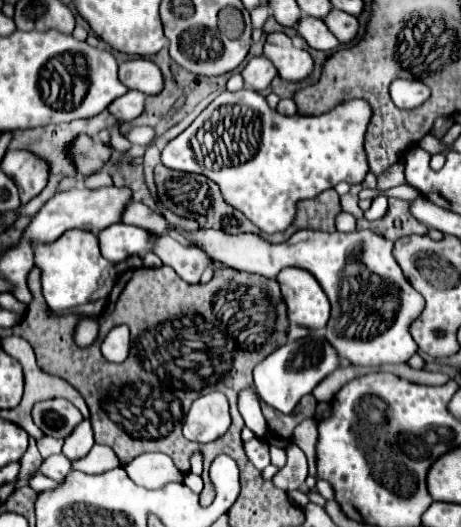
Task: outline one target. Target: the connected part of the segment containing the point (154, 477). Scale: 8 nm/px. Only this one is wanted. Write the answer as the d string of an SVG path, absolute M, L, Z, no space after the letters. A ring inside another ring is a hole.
M145 452L127 462L125 472L145 488L161 488L167 482L183 482L183 474L175 468L173 460L159 452Z

